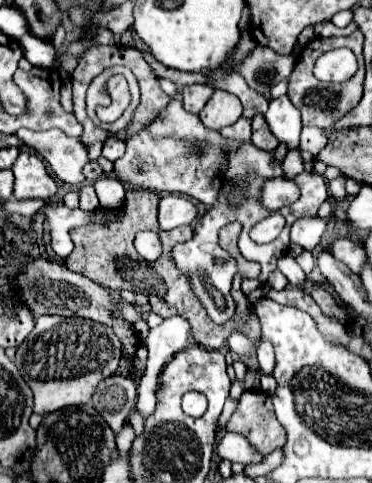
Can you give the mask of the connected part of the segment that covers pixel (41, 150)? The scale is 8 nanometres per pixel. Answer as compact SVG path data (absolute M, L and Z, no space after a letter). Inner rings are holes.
M21 128L17 132L17 138L27 148L35 150L51 166L59 180L72 185L85 184L85 176L81 170L89 162L89 158L87 148L81 140L65 136L55 128L45 132Z

